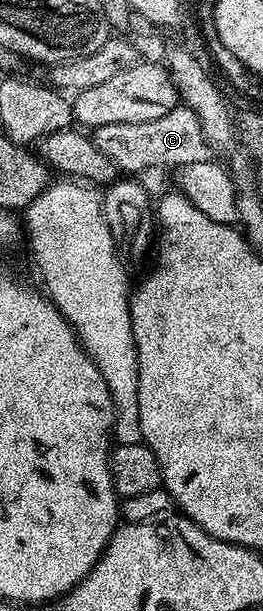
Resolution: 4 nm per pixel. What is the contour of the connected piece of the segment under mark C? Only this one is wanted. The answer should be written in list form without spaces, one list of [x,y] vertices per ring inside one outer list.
[[[182,104],[174,106],[157,120],[140,122],[114,122],[94,127],[93,141],[97,149],[109,158],[116,171],[127,176],[139,176],[146,166],[169,166],[176,168],[185,164],[210,159],[213,147],[201,132],[201,120],[190,108]]]

